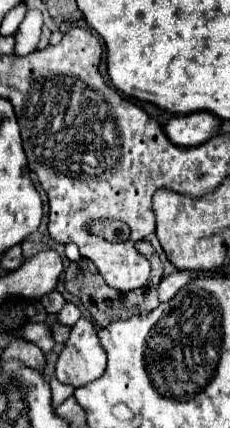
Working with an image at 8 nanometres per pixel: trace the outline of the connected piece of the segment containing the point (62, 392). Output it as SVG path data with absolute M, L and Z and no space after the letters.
M51 379L51 389L53 389L53 405L55 407L61 405L67 397L71 397L73 391L75 391L75 387L65 385L65 383L59 383L57 379Z

